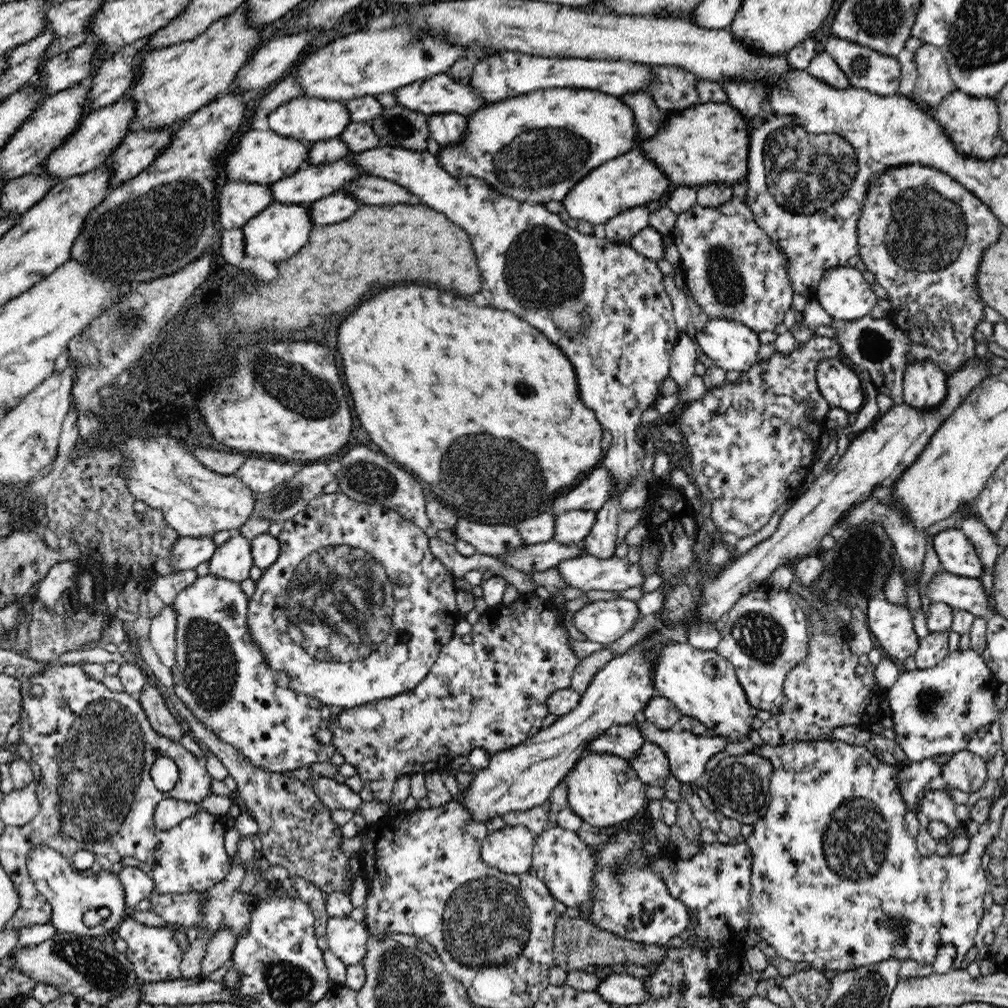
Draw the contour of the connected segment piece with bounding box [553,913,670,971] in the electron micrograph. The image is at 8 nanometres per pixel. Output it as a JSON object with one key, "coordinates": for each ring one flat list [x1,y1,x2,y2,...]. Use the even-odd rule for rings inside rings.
{"coordinates":[[566,913,557,918,554,932,553,950,556,965,565,971,580,971,585,965,610,966,627,963,644,967,658,966,664,963,670,947,670,945,642,944,634,940,624,940,611,932,596,928,591,922,579,916,570,917]]}

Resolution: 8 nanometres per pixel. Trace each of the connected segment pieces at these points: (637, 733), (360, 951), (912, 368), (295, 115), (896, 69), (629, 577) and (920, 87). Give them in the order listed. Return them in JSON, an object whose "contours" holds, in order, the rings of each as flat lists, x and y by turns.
{"contours":[[[634,724,632,726,614,726,608,728,602,737,596,738,596,740,589,745,583,758,586,754,590,754,590,752,596,752,597,754,612,754,614,756,620,756,626,761,632,761,635,757,639,756,642,746,646,742,643,732,638,727,635,727]],[[329,917,325,935,334,957,346,966,361,964,366,957,368,930,363,921,351,917]],[[929,360,908,364,904,370,904,403,918,410,940,408,948,394,946,376,945,372]],[[298,97,289,100,267,115,272,131,280,136,292,137,296,140,315,143,336,138,351,124,350,113,345,101,318,99,316,97]],[[831,34,826,40,825,52,844,71,852,87,862,88,880,96,892,96,899,91,901,64,896,56,880,54,861,44]],[[586,554,580,558,566,558,554,567,569,586,585,592,594,588,622,591,641,586,647,577,640,562,630,563,626,557,602,559]],[[922,44,914,52,917,79,912,97,918,102,922,100,926,106,938,106,947,94,957,88,951,79,947,60,942,51,935,46]]]}

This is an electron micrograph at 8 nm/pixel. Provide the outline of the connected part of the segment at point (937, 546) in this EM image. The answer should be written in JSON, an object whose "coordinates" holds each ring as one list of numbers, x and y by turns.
{"coordinates":[[960,527,937,533,933,537,933,546,939,556,941,569,953,575,979,579,984,571,975,546]]}

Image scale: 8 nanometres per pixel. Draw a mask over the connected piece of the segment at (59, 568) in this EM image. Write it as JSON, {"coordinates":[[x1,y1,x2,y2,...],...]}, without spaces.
{"coordinates":[[72,561,56,562,46,578,44,578,40,587,34,595,40,599,44,607,51,613,55,614,55,604,60,599,61,594,68,588,73,587,76,580,77,566]]}

